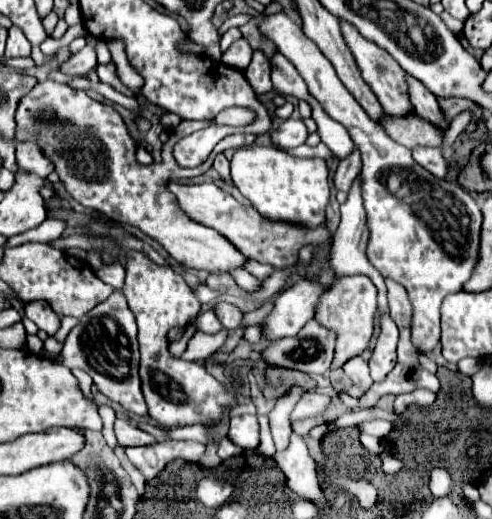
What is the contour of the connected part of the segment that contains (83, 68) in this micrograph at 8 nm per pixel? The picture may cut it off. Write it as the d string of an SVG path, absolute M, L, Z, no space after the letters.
M86 45L82 51L78 51L76 55L72 55L64 63L62 71L68 73L68 75L72 75L72 77L76 77L76 75L86 75L92 67L96 67L96 53L94 53L92 47Z

